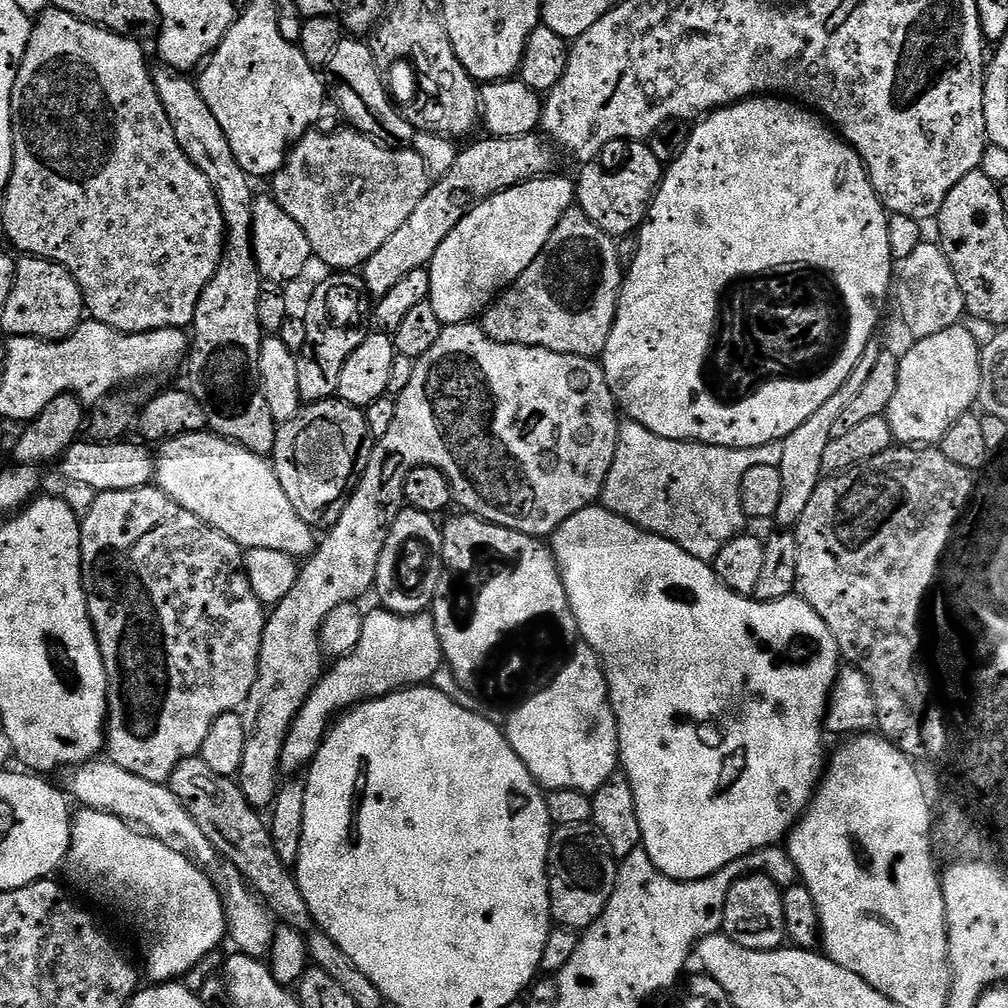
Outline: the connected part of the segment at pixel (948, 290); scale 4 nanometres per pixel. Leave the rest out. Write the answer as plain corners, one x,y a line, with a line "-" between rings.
936,242
920,244
918,250
910,253
910,258
895,265
894,300
895,296
900,316
913,341
930,338
930,334
938,334
947,328
955,328
961,323
960,316
965,315
958,278
954,278
954,270

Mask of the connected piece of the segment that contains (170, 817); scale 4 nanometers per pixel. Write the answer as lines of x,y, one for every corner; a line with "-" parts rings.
97,758
75,767
70,775
72,777
68,780
66,792
75,803
77,800
77,805
114,814
154,839
192,857
201,866
209,866
208,864
218,860
216,847
210,842
210,838
206,838
206,834
202,834
202,830
198,830
198,822
190,818
190,814
178,802
167,783
146,782
146,778
138,778
138,774
122,770
122,766
107,758

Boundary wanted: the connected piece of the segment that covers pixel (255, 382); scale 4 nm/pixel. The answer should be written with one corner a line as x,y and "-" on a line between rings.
156,66
152,68
152,81
154,90
158,90
162,110
166,110
170,126
174,126
174,138
178,138
182,154
186,154
186,158
190,158
190,162
206,174
206,182
210,182
218,198
224,223
224,253
214,278
210,278
206,290
202,290
202,298
198,298
198,310
190,325
192,337
186,357
186,391
198,398
202,410
206,410
211,431
268,458
274,450
278,425
270,414
270,406
266,406
266,394
262,394
258,370
262,339
258,322
258,294
262,277
254,258
252,241
254,180
246,174
246,170
242,170
242,166
238,166
238,158
234,158
234,150
230,150
230,142
218,118
214,118
210,106
206,106
200,85
191,75
177,68

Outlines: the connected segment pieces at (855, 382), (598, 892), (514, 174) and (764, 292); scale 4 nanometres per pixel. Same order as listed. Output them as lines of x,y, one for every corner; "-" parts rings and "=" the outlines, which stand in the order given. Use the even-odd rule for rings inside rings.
879,339
871,340
866,350
862,350
862,358
858,358
858,366
850,370
850,378
846,378
846,382
842,382
842,387
811,418
806,418
806,422
802,422
802,426
798,426
794,434
790,434
782,442
782,462
779,466
782,474
782,498
778,501
778,510
774,517
775,523
780,523
777,525
781,529
795,529
797,522
802,518
806,505
810,503
810,497
814,495
814,490
820,485
822,479
822,453
832,441
834,421
845,412
846,406
850,406
850,402
861,392
863,384
870,378
870,370
874,370
878,362
881,351
882,345
879,344
=
592,824
557,827
552,833
552,844
548,848
548,893
553,921
561,928
589,928
598,918
598,914
606,910
606,902
610,902
610,894
616,888
617,867
617,861
602,847
601,837
=
543,135
492,136
487,139
457,151
454,166
450,166
450,170
446,170
446,174
429,187
426,198
418,202
410,218
406,218
406,223
383,244
382,250
378,250
378,254
363,264
362,275
369,297
379,298
401,278
406,278
406,274
427,268
434,254
438,254
438,246
446,242
446,234
450,234
450,230
462,222
471,208
494,194
525,184
528,180
539,180
553,171
553,145
=
774,264
762,275
751,277
747,282
741,283
735,290
727,293
722,304
722,319
717,323
713,332
708,332
708,348
704,348
704,360
700,360
700,384
704,384
704,392
708,392
708,397
715,404
720,404
720,408
732,408
741,394
751,394
759,385
766,384
769,380
820,375
825,368
830,367
833,358
839,354
847,331
848,318
847,315
842,314
840,293
837,292
836,285
829,277
825,276
823,272
819,272
818,269
808,268
804,264

